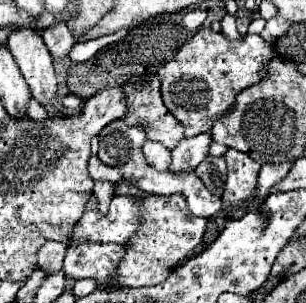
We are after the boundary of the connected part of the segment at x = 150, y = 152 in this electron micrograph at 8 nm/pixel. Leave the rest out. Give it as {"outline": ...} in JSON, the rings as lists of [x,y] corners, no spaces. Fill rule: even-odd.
{"outline":[[[145,141],[143,143],[143,155],[145,161],[155,169],[155,171],[167,171],[169,161],[171,161],[171,151],[157,141]]]}

